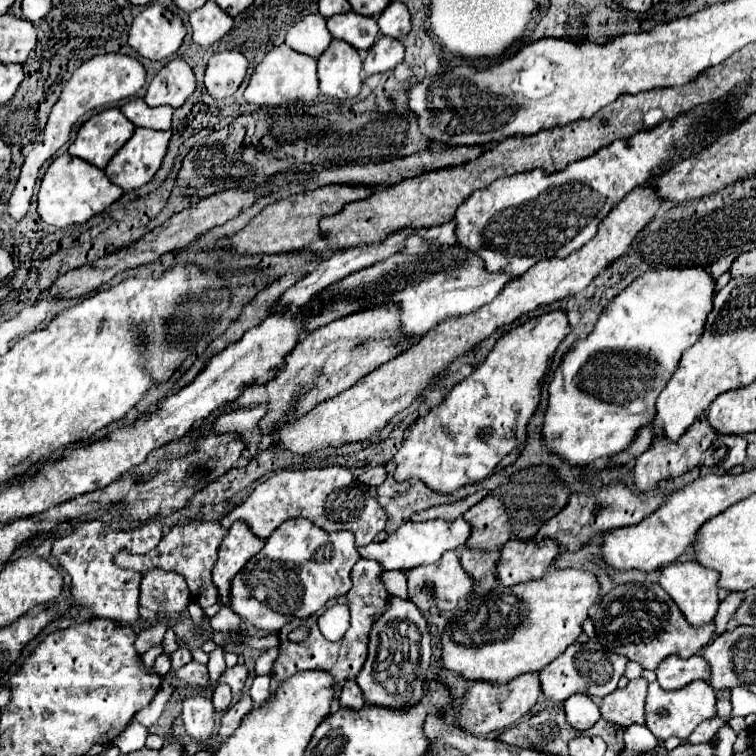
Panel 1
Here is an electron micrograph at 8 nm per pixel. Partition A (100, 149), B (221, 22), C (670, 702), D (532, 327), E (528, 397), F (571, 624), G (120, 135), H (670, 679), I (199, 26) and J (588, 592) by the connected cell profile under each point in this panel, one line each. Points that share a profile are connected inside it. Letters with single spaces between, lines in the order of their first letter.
A G
B I
C
D E
F J
H

